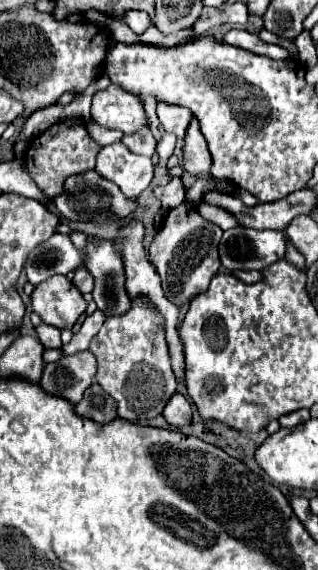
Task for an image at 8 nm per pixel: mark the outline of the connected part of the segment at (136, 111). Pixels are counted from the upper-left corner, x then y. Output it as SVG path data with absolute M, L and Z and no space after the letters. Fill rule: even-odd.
M113 83L107 91L99 91L99 95L95 95L91 117L103 127L119 129L127 135L139 131L139 127L147 123L141 99L129 95L123 87L119 87L119 83Z

